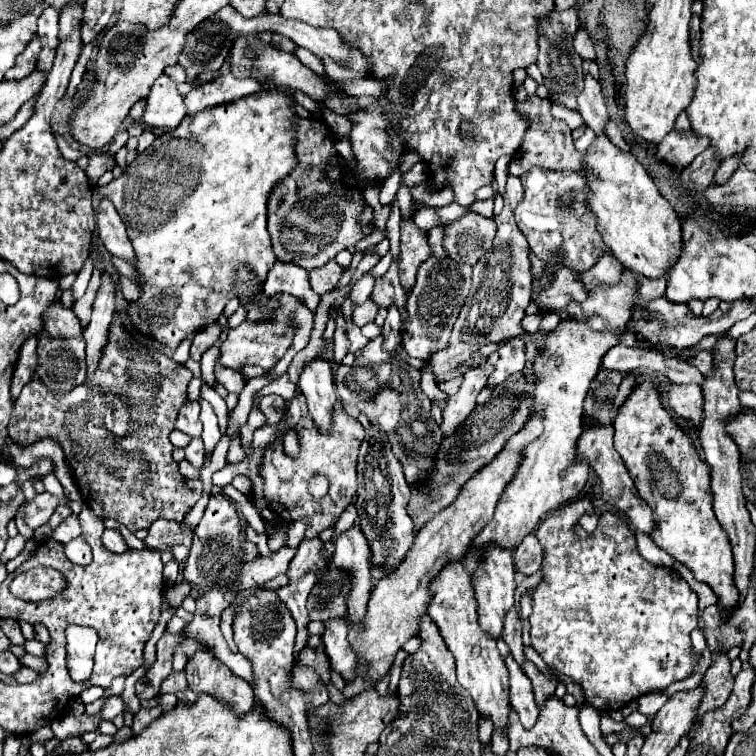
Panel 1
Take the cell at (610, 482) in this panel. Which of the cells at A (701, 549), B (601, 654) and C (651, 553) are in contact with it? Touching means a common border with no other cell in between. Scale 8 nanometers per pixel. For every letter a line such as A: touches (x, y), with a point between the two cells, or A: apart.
A: touches (632, 480)
B: touches (629, 524)
C: touches (642, 531)

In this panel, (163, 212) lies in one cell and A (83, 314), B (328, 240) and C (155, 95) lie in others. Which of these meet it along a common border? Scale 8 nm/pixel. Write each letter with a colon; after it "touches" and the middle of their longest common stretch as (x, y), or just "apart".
A: apart
B: touches (277, 184)
C: touches (177, 125)

